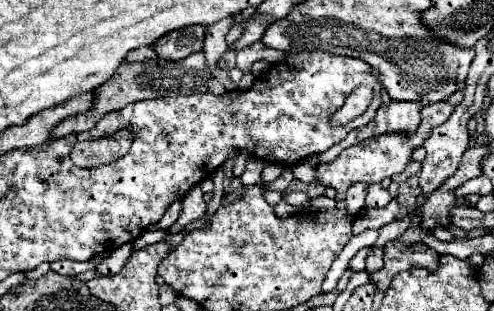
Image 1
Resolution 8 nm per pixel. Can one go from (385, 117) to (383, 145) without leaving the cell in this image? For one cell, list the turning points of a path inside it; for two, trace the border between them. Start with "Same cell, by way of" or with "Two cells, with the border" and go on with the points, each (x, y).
Two cells, with the border (319, 163), (332, 162), (346, 148), (357, 146), (364, 140), (397, 133), (412, 135), (420, 125), (423, 106)

